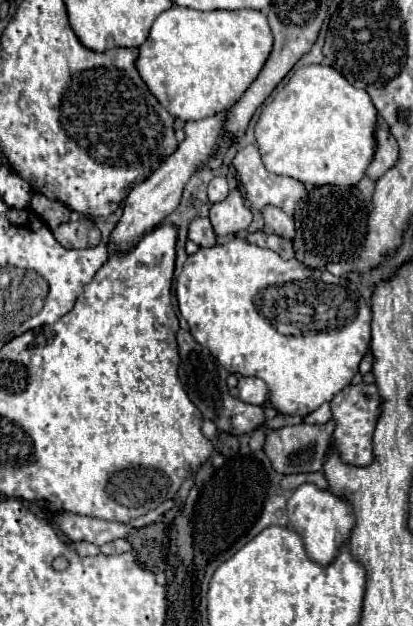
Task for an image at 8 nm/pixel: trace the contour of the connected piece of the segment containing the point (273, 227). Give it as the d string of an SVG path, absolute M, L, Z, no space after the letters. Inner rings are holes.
M266 205L266 207L262 209L262 221L264 221L266 229L272 231L274 235L292 239L292 231L294 231L292 219L288 219L288 215L286 215L282 209L278 209L278 207L274 207L274 205Z

